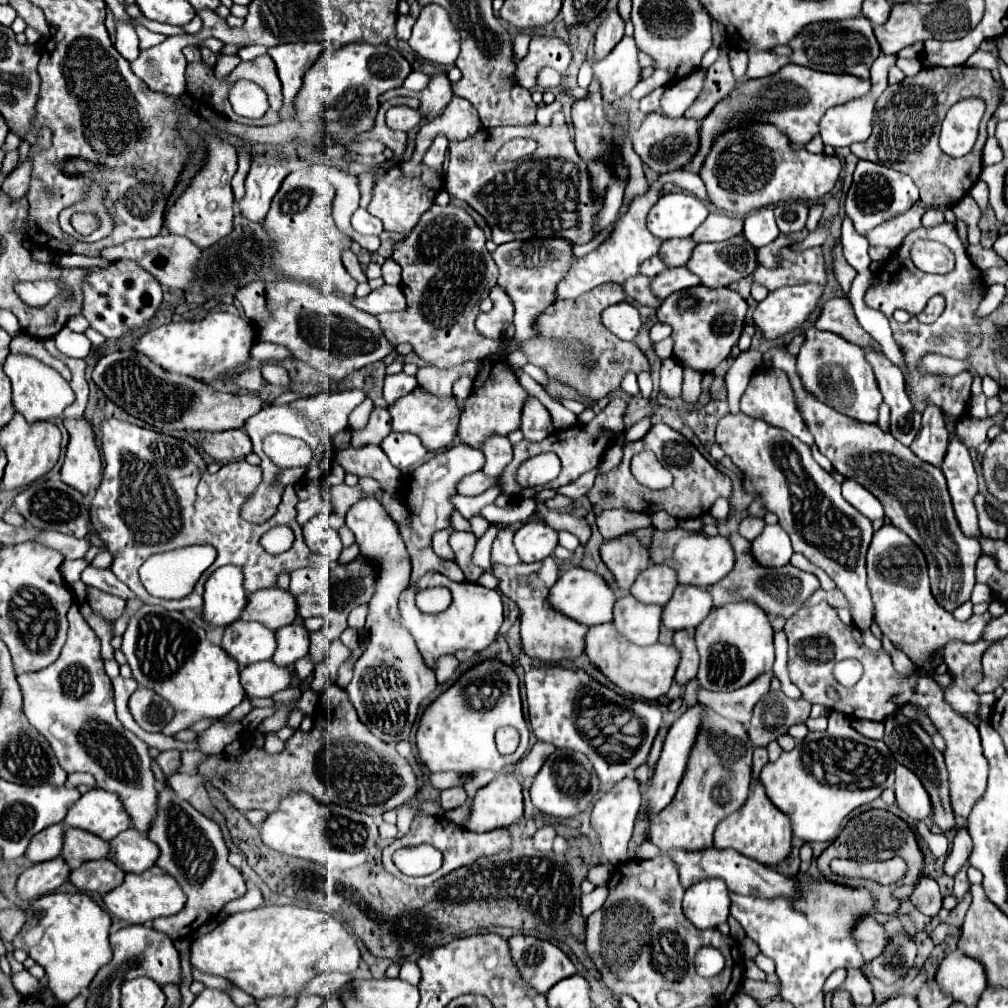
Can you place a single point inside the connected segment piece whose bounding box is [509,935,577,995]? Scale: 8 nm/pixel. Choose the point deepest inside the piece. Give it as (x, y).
(542, 964)

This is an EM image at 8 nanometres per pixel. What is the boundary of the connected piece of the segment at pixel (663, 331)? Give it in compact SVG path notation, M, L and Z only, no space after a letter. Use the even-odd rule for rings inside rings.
M658 322L655 324L655 327L651 327L651 341L657 343L657 341L662 341L665 337L671 335L671 327L665 323Z

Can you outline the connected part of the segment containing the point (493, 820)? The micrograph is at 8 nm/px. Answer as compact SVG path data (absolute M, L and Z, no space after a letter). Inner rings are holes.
M499 773L489 785L481 787L475 797L471 797L471 811L465 819L467 831L491 831L495 827L509 827L523 815L523 795L521 783L511 773Z

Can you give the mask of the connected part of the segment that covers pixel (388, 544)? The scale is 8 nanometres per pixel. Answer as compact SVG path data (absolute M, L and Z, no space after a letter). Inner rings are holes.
M363 495L347 511L347 527L355 533L361 553L379 563L379 571L383 571L383 575L379 575L379 587L375 587L375 595L369 601L369 615L365 623L369 647L357 661L355 675L345 691L361 723L381 741L397 745L399 741L409 739L423 699L437 687L435 673L425 667L411 635L397 625L397 599L409 585L411 561L397 523L389 517L387 509L377 497Z

